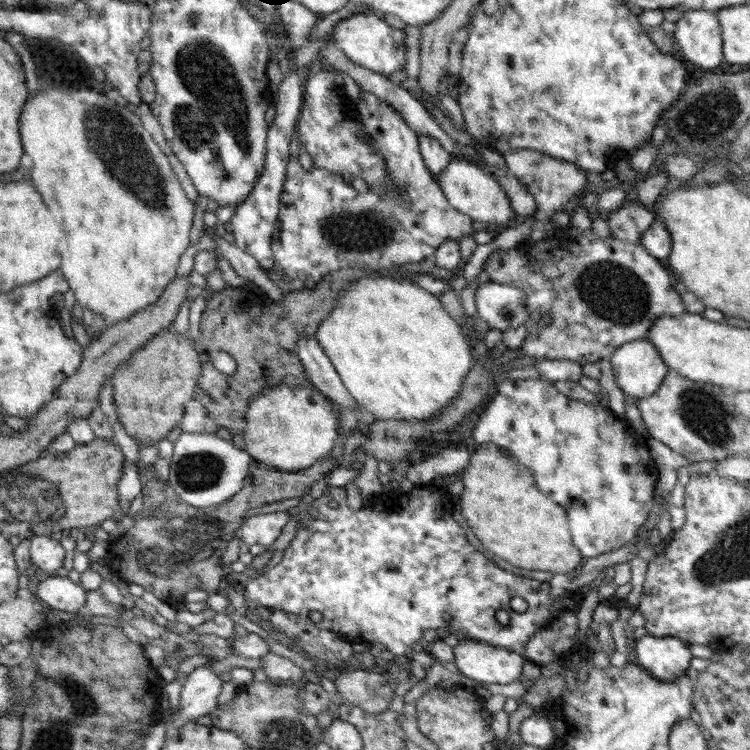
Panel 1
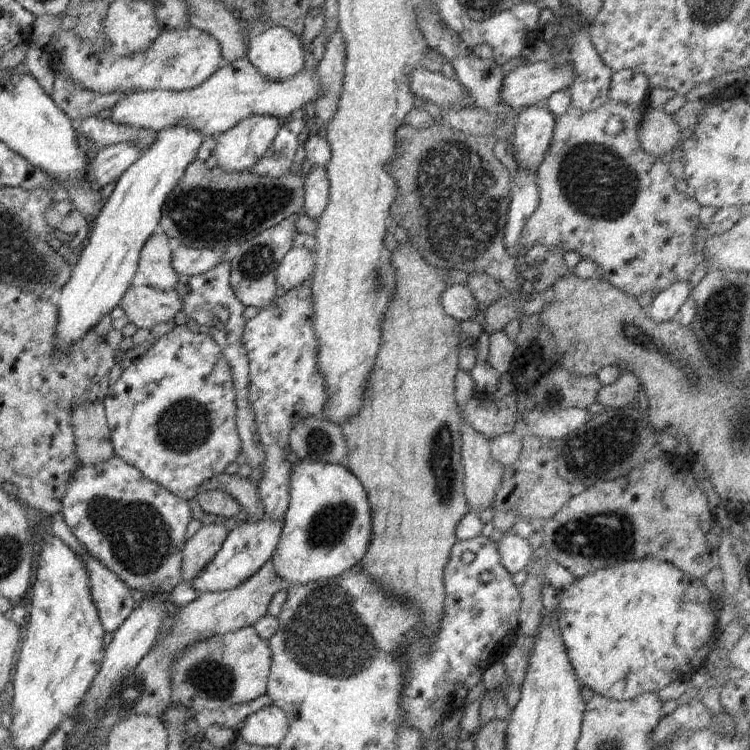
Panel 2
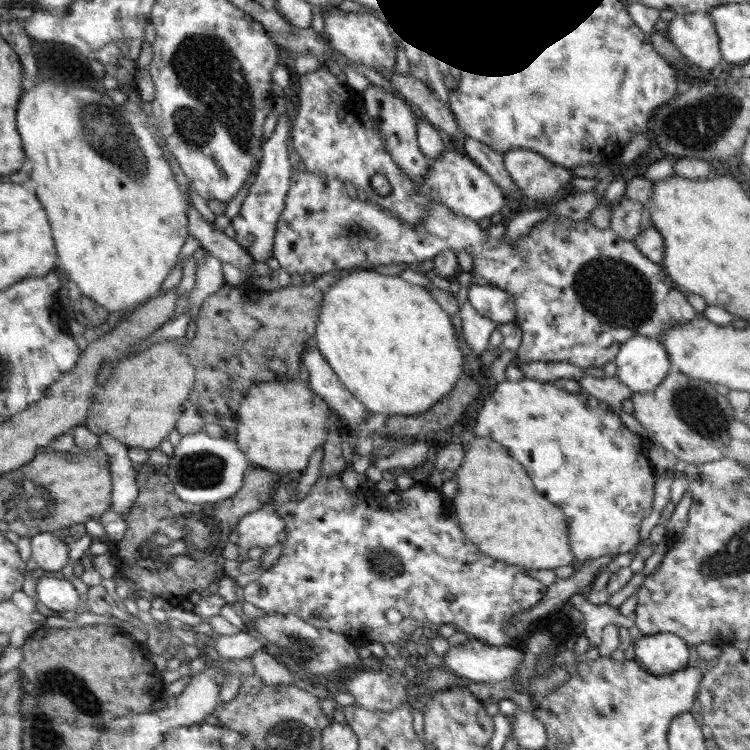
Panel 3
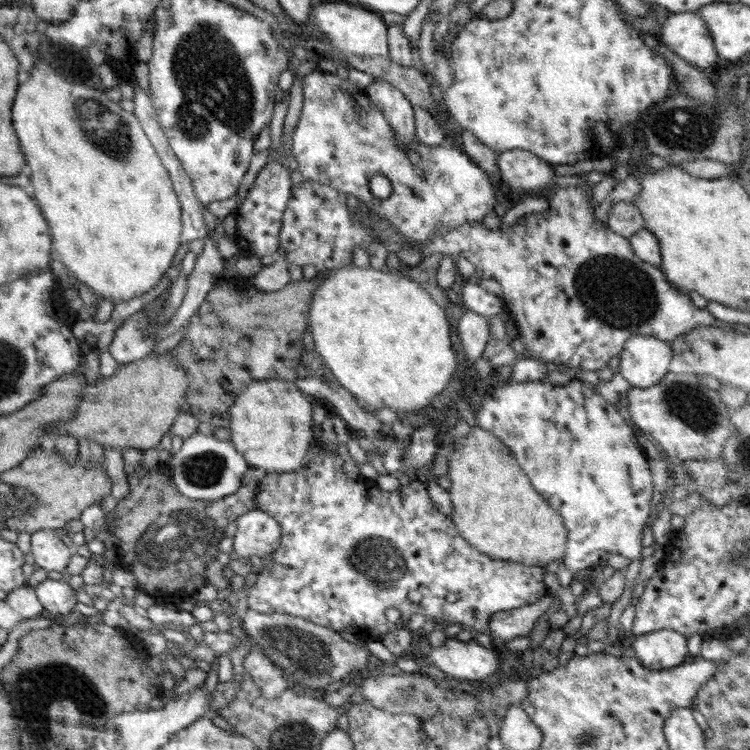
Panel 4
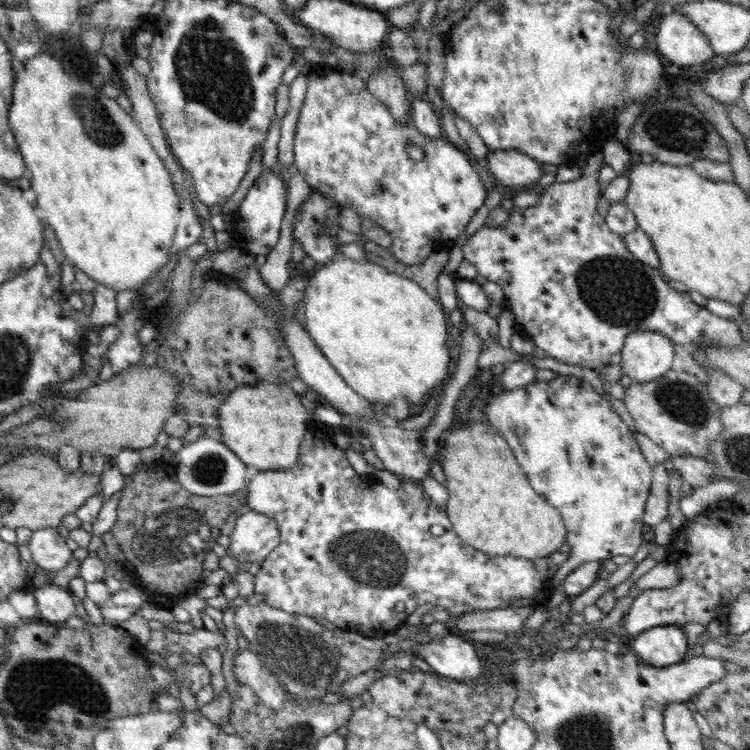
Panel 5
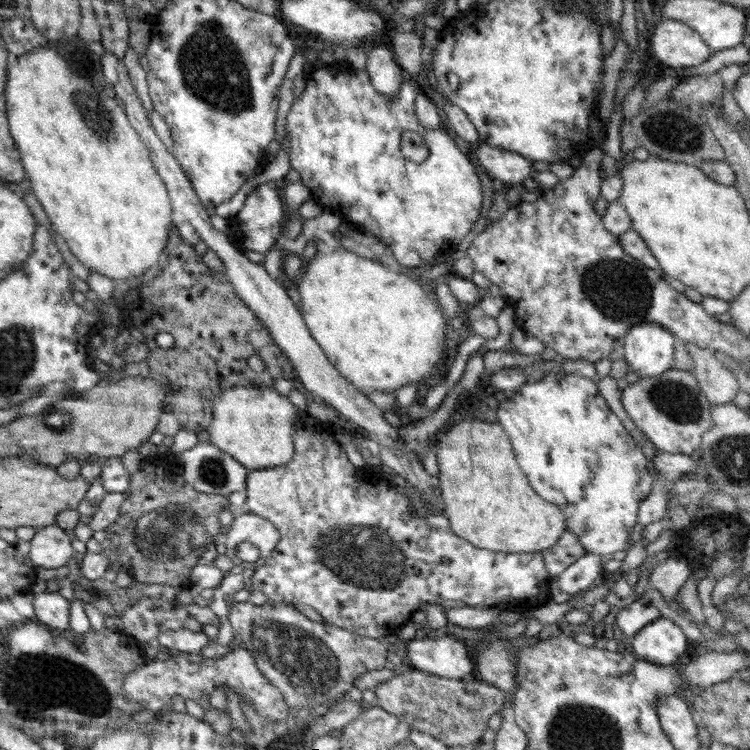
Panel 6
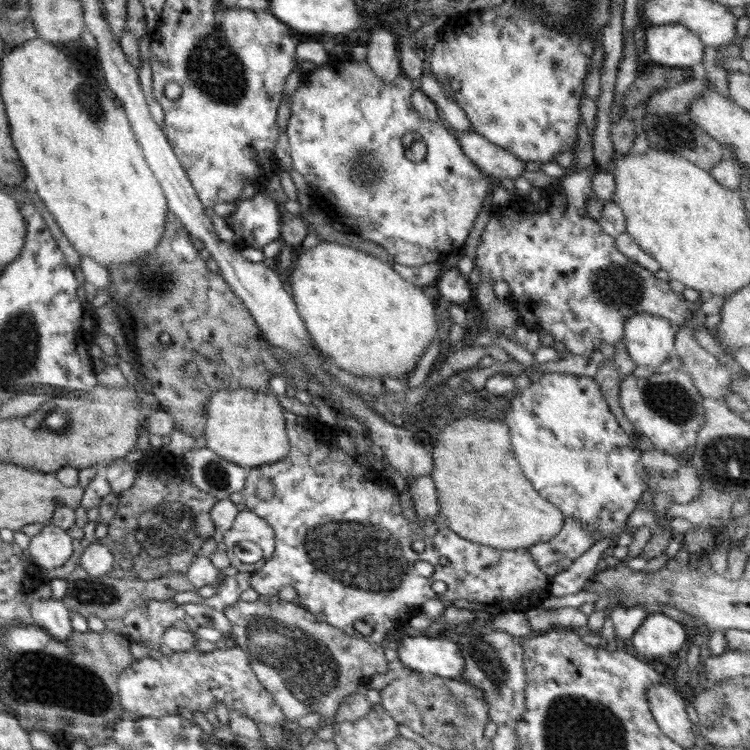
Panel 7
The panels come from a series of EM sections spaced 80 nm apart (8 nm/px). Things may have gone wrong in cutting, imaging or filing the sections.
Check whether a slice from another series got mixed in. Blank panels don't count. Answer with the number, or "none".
2

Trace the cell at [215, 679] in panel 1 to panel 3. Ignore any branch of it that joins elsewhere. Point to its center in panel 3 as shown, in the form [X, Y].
[128, 739]

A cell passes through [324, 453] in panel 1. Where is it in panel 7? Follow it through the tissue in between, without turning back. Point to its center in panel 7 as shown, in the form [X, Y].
[247, 428]

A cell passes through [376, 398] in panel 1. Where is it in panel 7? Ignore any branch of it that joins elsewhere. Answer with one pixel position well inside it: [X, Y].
[361, 315]

